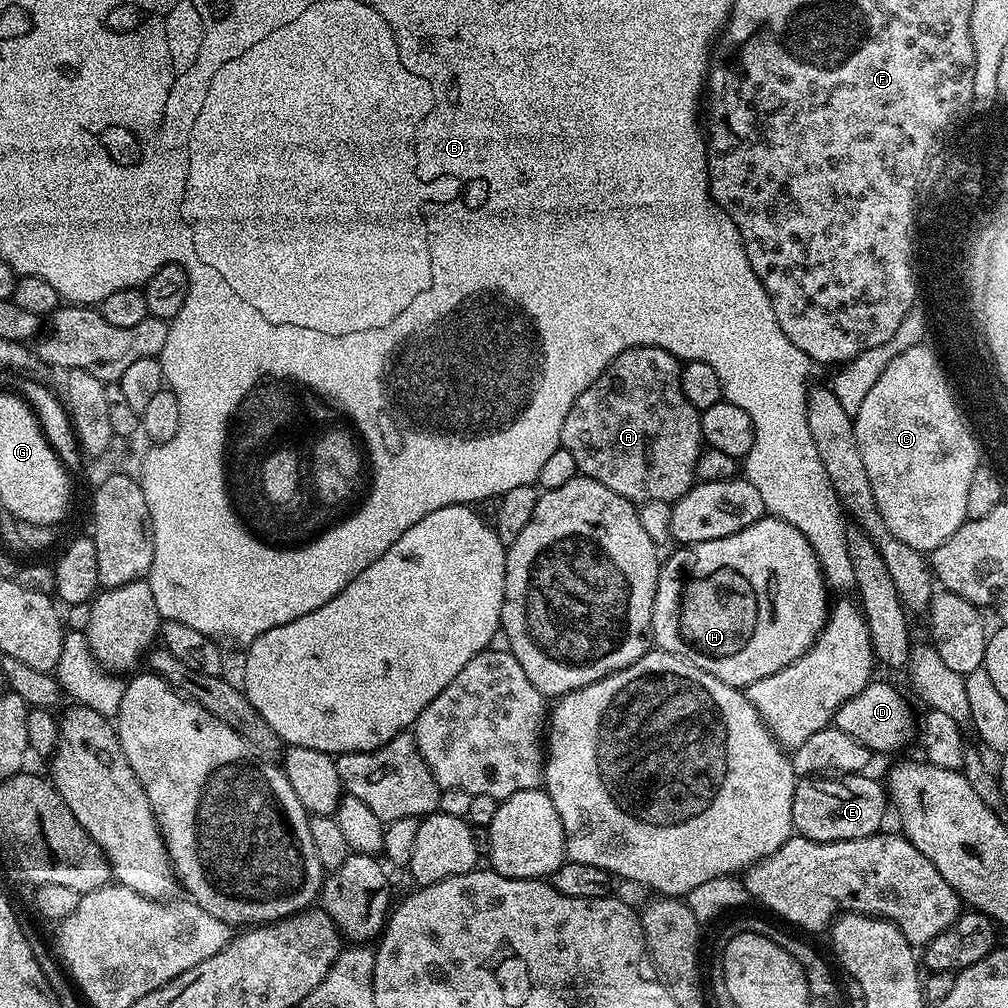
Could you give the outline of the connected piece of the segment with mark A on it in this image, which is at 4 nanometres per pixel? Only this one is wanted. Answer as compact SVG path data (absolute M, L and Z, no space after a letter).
M631 348L622 354L618 354L618 358L614 358L612 365L572 403L570 414L566 414L566 422L562 422L560 442L562 447L570 450L577 469L583 475L590 477L591 480L602 482L602 486L610 486L610 490L614 490L614 494L622 494L622 498L633 502L649 500L675 502L681 500L687 494L696 480L696 463L700 458L702 445L704 444L704 434L700 425L700 412L688 401L686 394L682 392L682 386L680 385L681 367L681 361L677 360L672 353L661 348Z

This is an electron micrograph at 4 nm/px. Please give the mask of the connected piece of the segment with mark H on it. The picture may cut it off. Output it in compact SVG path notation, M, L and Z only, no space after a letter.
M765 518L746 526L746 530L738 530L738 534L730 534L726 538L714 538L710 542L698 542L675 549L669 560L663 561L660 569L660 577L656 583L656 597L654 598L654 610L652 611L651 639L655 647L661 652L673 652L684 660L689 660L694 666L714 674L722 682L730 686L744 690L748 685L790 666L793 662L803 656L816 642L816 637L824 630L824 621L828 618L830 611L829 589L824 582L824 574L820 570L820 560L814 554L810 542L794 526L775 518Z

